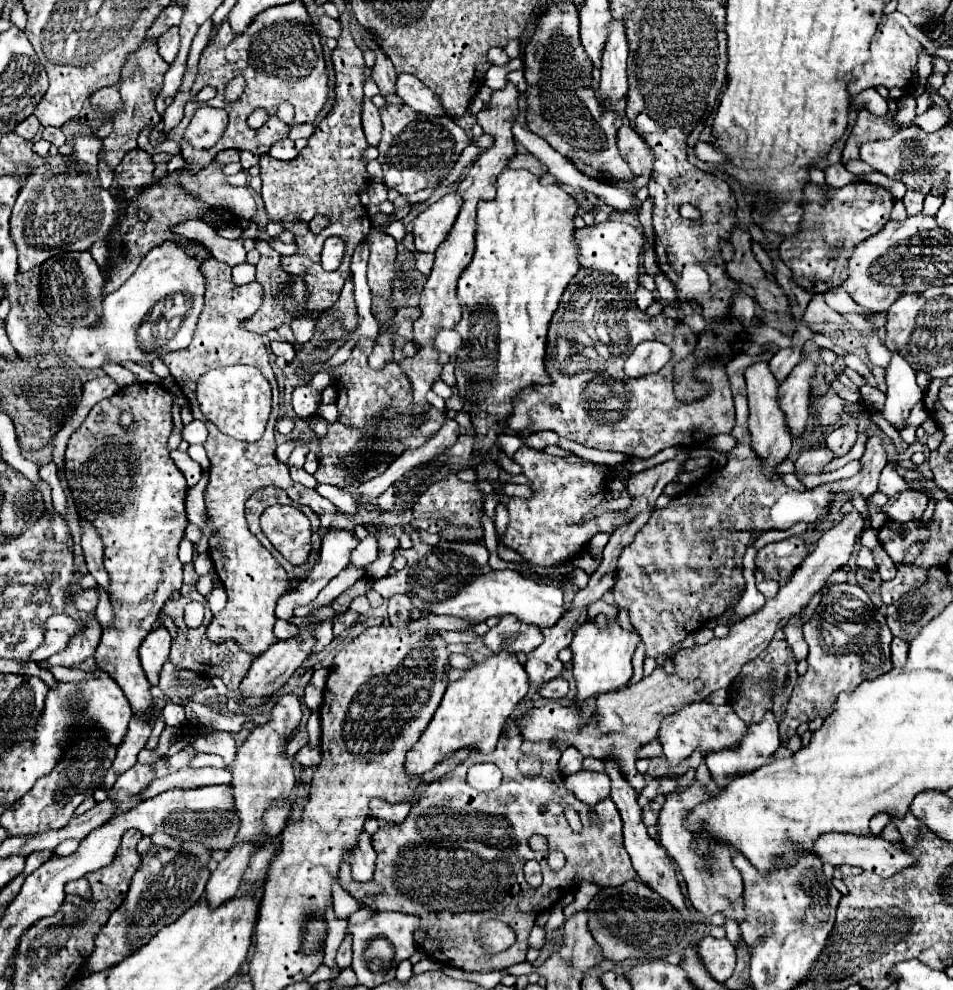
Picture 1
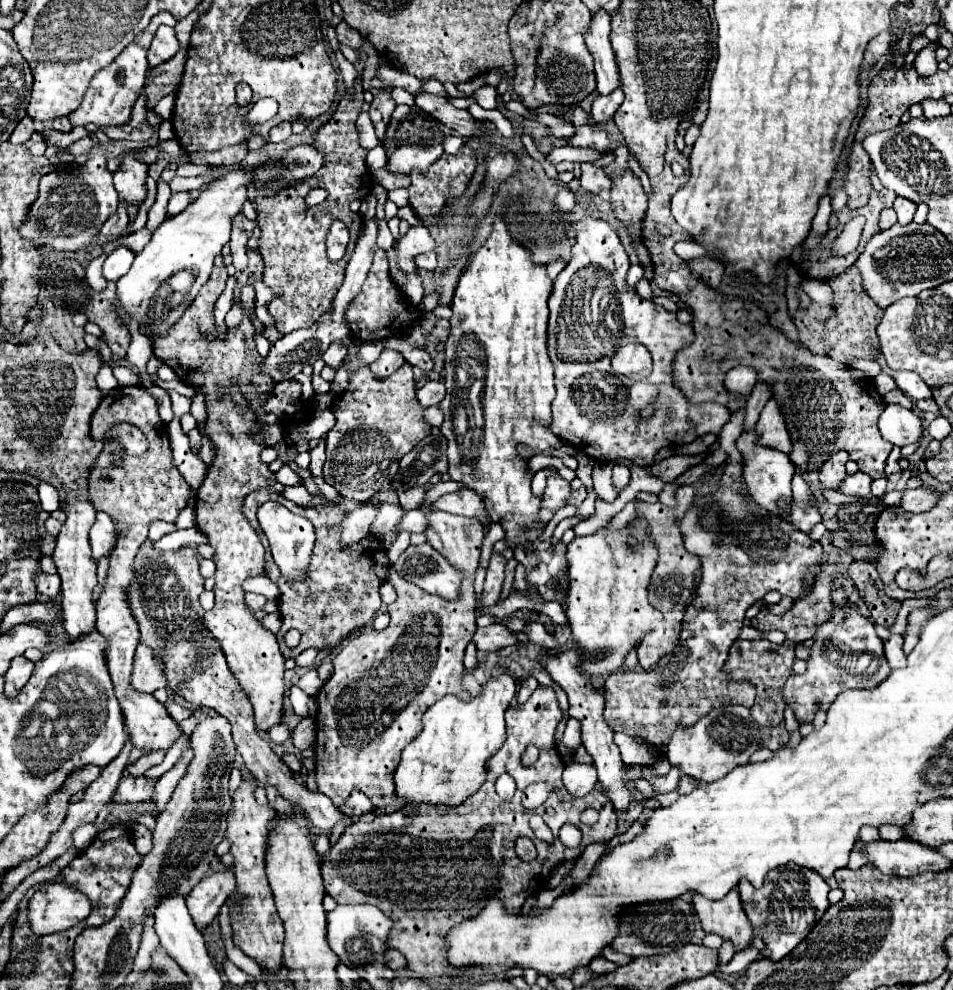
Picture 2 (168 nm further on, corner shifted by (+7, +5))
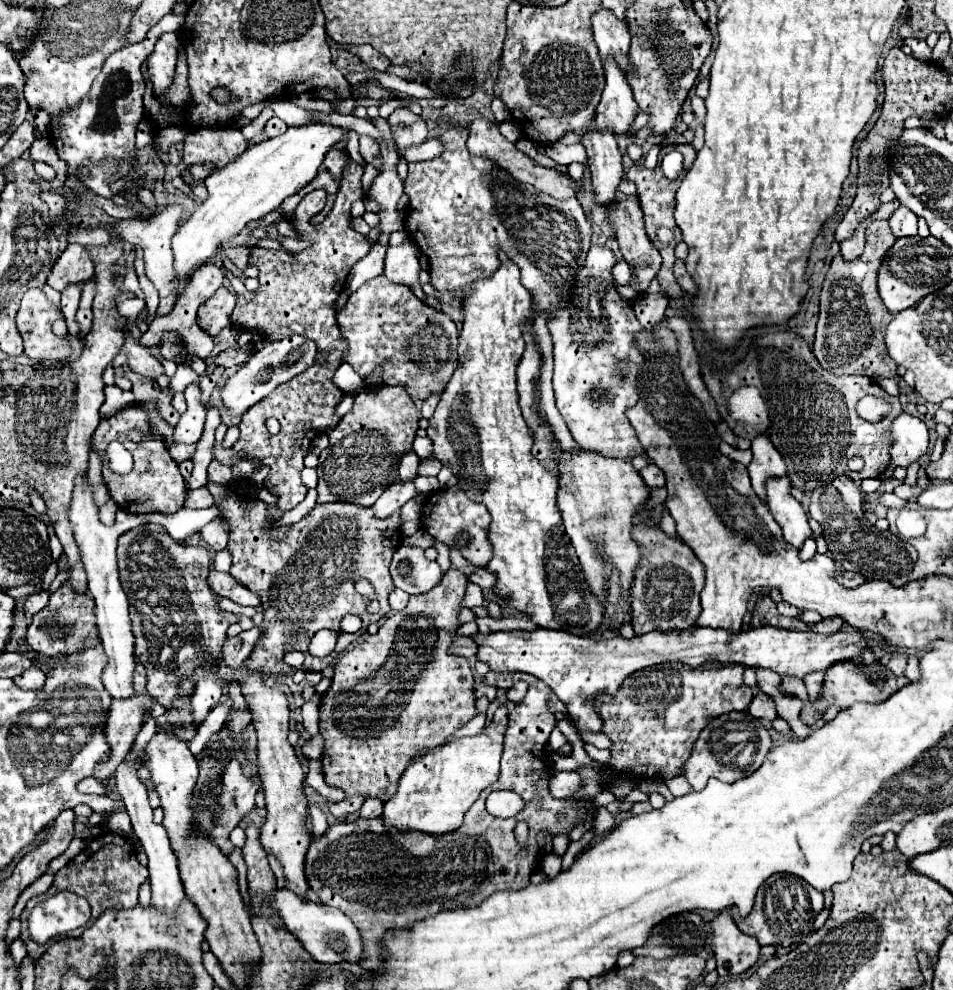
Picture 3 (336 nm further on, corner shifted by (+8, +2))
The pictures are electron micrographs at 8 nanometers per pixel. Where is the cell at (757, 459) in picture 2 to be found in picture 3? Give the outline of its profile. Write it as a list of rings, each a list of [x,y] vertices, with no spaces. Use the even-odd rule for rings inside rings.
[[[770,477],[766,481],[766,505],[774,515],[776,523],[782,527],[784,539],[800,549],[804,539],[812,535],[808,525],[808,515],[802,505],[790,495],[792,483],[788,477]]]

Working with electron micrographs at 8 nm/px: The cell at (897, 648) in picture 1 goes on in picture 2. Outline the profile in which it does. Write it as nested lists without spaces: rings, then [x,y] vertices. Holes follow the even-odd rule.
[[[891,634],[891,636],[883,642],[883,646],[885,646],[885,656],[887,656],[887,662],[889,662],[891,668],[901,668],[901,666],[905,666],[907,658],[905,658],[905,654],[903,654],[903,636]]]

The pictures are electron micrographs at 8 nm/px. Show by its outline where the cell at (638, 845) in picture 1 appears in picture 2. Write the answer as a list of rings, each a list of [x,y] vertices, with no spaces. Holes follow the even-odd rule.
[[[567,650],[567,652],[555,652],[555,654],[545,654],[539,658],[541,666],[549,672],[551,680],[561,686],[561,690],[569,698],[569,716],[577,718],[581,722],[581,742],[585,750],[593,756],[595,768],[599,772],[599,782],[603,784],[605,796],[613,802],[615,810],[621,812],[621,808],[629,806],[629,790],[625,788],[625,782],[621,776],[627,774],[627,766],[623,764],[619,756],[619,748],[613,742],[613,730],[607,726],[603,718],[603,694],[599,688],[595,688],[593,680],[587,674],[581,674],[579,664],[581,664],[581,652],[577,650]]]

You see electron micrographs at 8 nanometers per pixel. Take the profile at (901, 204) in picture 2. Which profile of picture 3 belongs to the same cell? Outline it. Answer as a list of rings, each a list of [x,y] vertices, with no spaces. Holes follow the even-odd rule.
[[[900,205],[890,217],[890,229],[896,237],[916,235],[916,221],[918,221],[918,217],[908,207]]]

